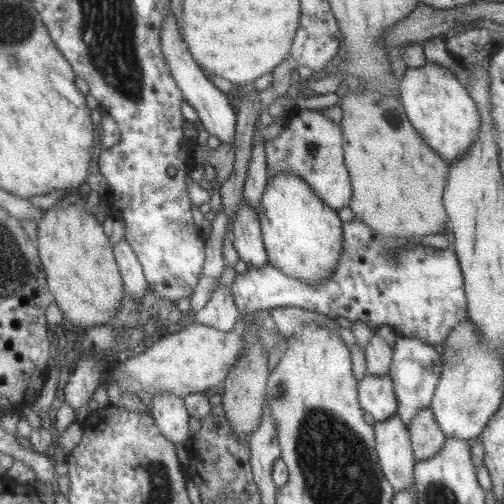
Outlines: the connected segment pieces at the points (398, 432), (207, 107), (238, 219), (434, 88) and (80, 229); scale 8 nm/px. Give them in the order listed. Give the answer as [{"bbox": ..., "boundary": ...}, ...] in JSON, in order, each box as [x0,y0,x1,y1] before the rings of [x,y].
[{"bbox":[372,412,414,492],"boundary":[[[397,412],[387,420],[374,422],[372,426],[381,472],[395,492],[405,490],[414,482],[413,451],[408,430]]]},{"bbox":[160,12,236,143],"boundary":[[[171,12],[165,15],[165,21],[160,26],[161,52],[163,52],[164,62],[167,62],[171,76],[177,84],[177,88],[183,94],[184,102],[186,102],[197,113],[198,119],[201,121],[202,128],[209,135],[217,137],[220,143],[233,142],[236,114],[233,112],[233,106],[229,104],[226,94],[219,91],[213,83],[211,83],[199,65],[193,60],[190,52],[187,50],[185,41],[182,39],[180,30],[177,29],[177,22],[173,18]]]},{"bbox":[231,200,267,268],"boundary":[[[241,200],[231,219],[232,246],[238,258],[250,268],[260,268],[267,264],[259,219],[255,209]]]},{"bbox":[399,62,481,164],"boundary":[[[429,62],[417,68],[406,67],[400,77],[399,93],[407,120],[419,133],[421,140],[446,164],[457,161],[473,145],[477,129],[481,126],[481,116],[467,88],[451,71]]]},{"bbox":[35,202,125,331],"boundary":[[[58,202],[41,213],[36,228],[35,244],[44,269],[46,284],[63,315],[64,326],[74,331],[76,328],[87,330],[89,327],[111,324],[125,291],[114,260],[112,245],[103,230],[103,222],[96,215],[87,213],[81,204],[62,206]]]}]

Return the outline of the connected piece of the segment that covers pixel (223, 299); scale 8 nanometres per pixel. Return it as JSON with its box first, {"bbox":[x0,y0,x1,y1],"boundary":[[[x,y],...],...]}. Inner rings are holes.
{"bbox":[192,286,241,332],"boundary":[[[218,286],[205,306],[192,314],[192,320],[221,332],[231,330],[241,315],[229,293],[228,286]]]}

